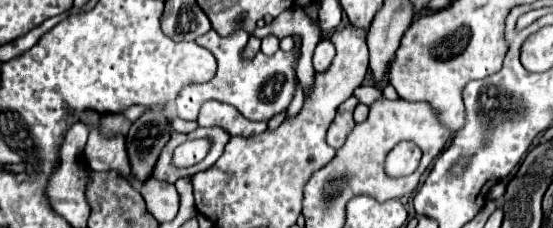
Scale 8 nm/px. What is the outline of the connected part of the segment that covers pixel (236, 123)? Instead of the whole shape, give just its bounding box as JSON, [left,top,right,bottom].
[198,101,266,137]

